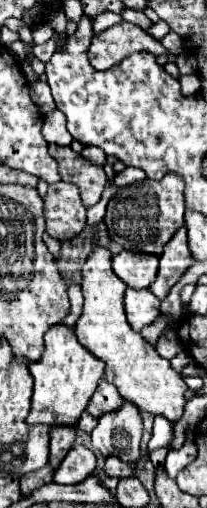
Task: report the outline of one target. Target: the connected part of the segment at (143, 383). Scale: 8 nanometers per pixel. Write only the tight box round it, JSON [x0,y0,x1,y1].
[75,246,187,422]

